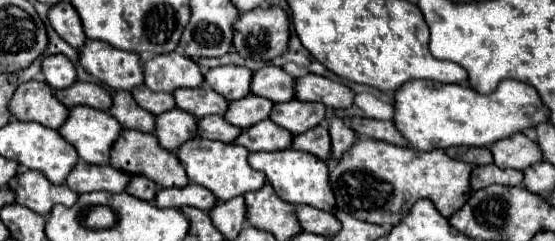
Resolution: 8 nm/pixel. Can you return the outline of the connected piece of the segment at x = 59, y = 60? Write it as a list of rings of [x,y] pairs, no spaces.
[[[55,54],[55,56],[47,56],[43,60],[43,68],[41,72],[45,74],[45,82],[55,88],[67,88],[77,80],[77,70],[71,64],[71,60],[65,54]]]

